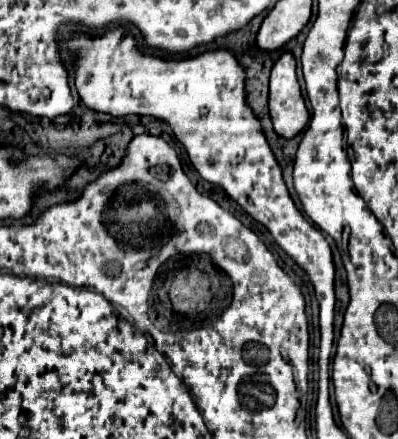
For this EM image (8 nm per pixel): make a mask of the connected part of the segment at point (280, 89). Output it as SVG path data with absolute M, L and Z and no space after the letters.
M284 52L272 68L268 108L276 134L286 140L300 134L310 120L296 78L296 60L290 52Z

